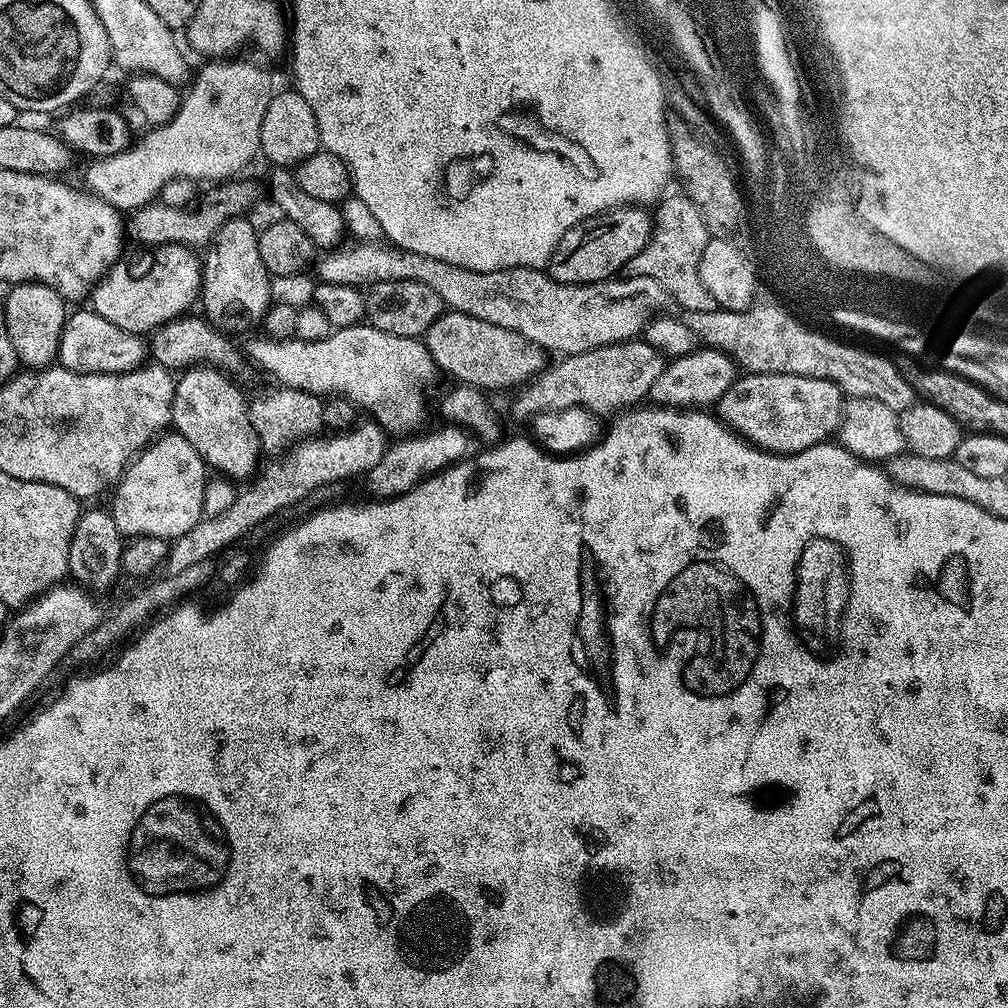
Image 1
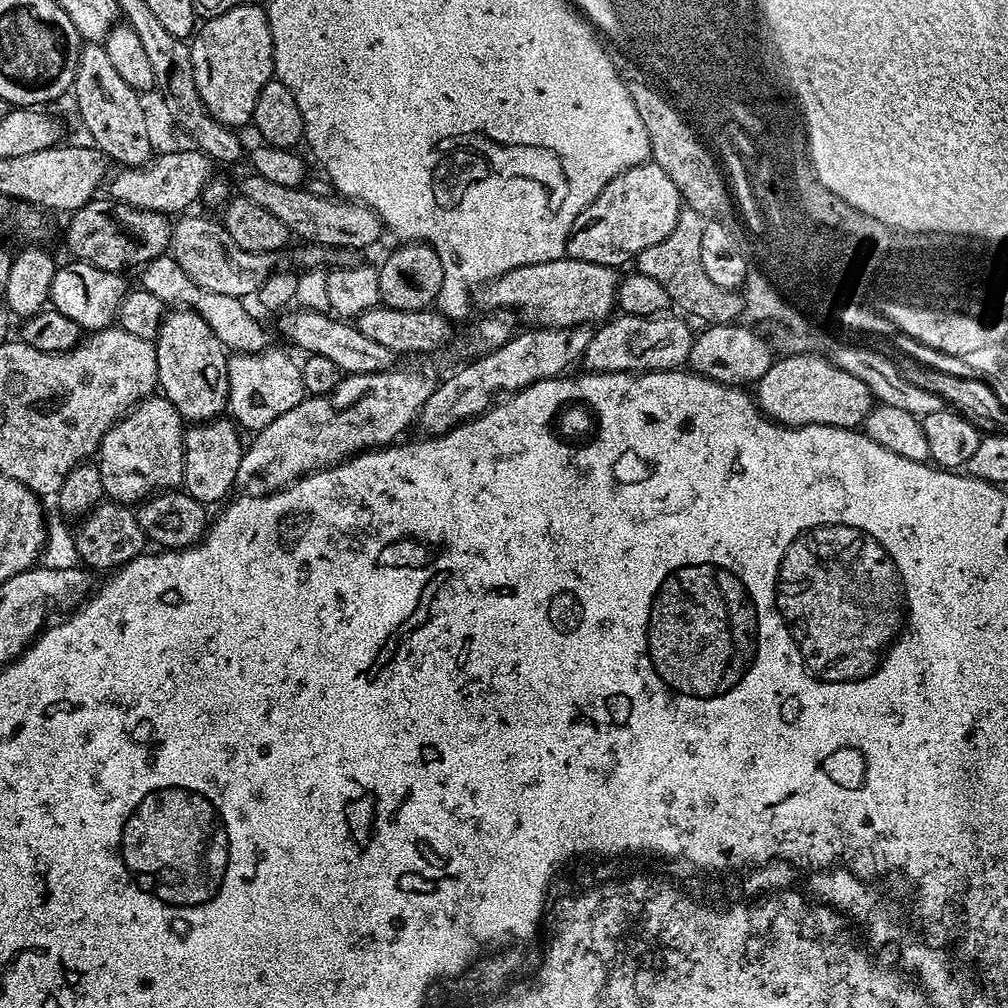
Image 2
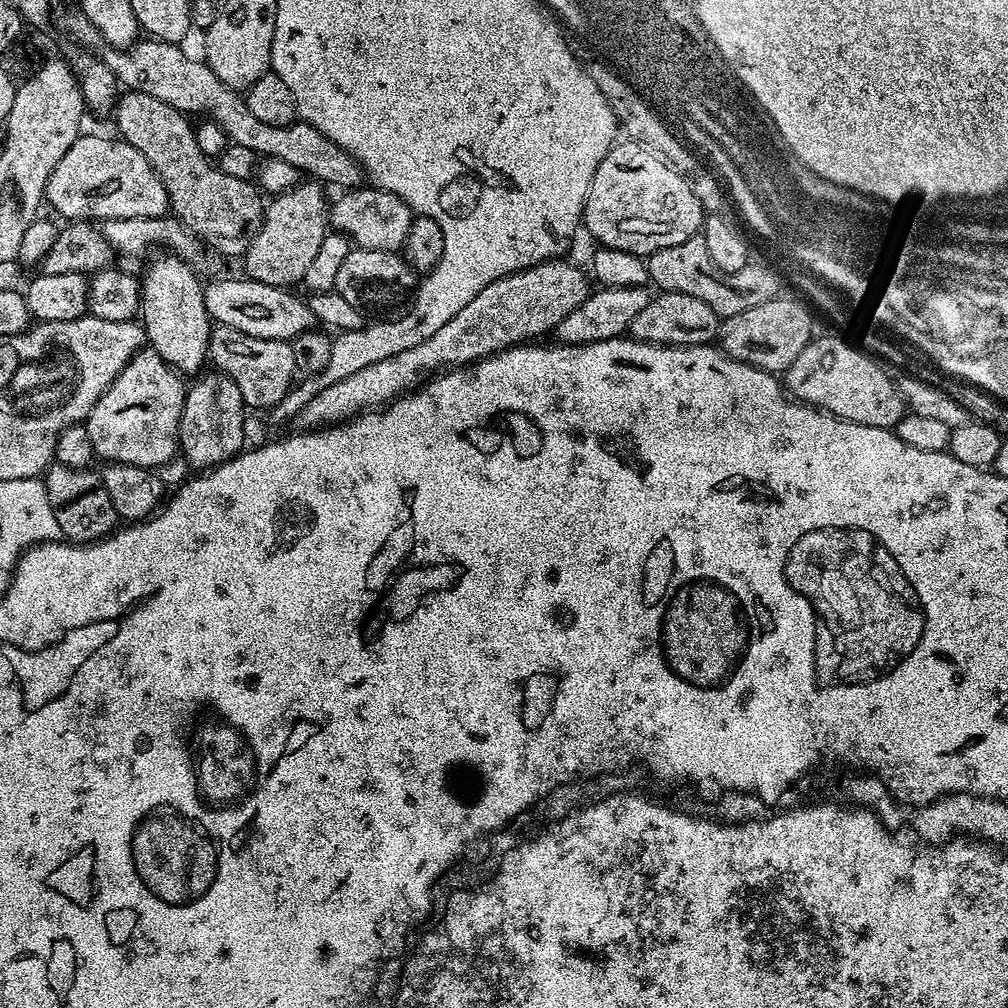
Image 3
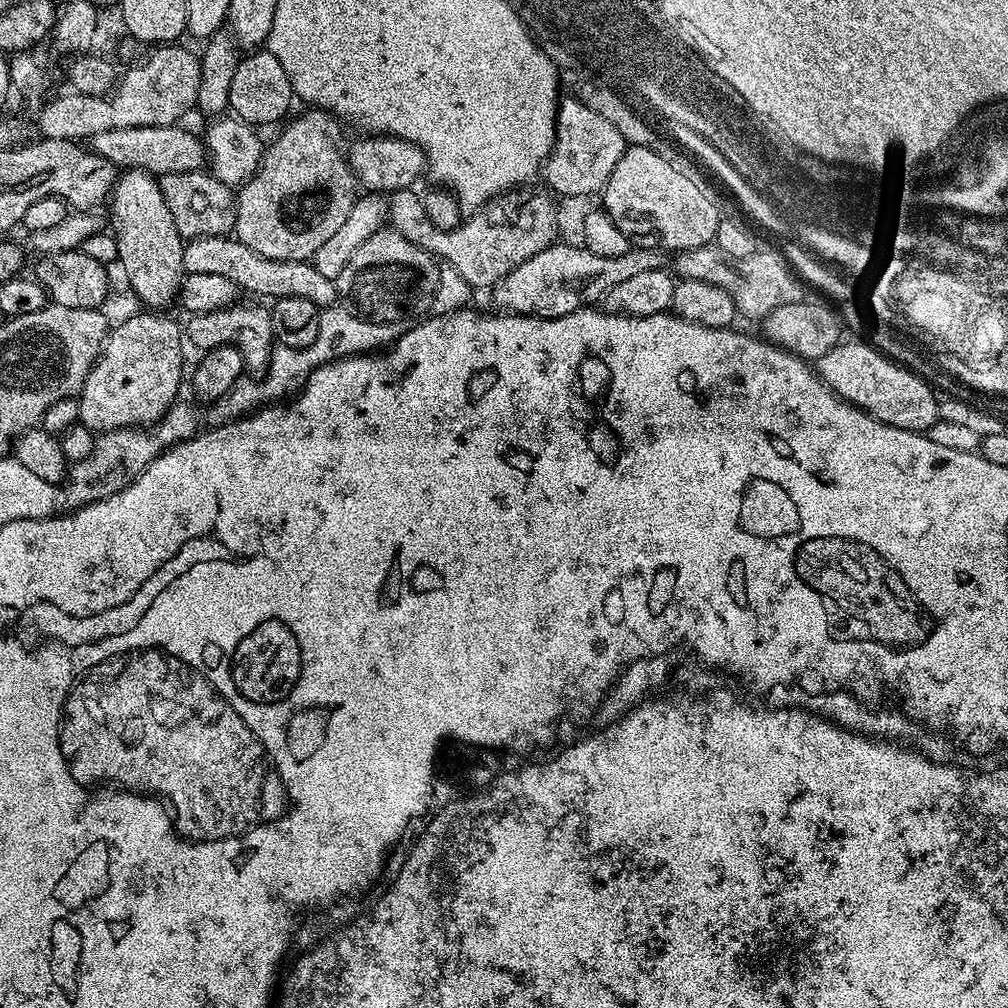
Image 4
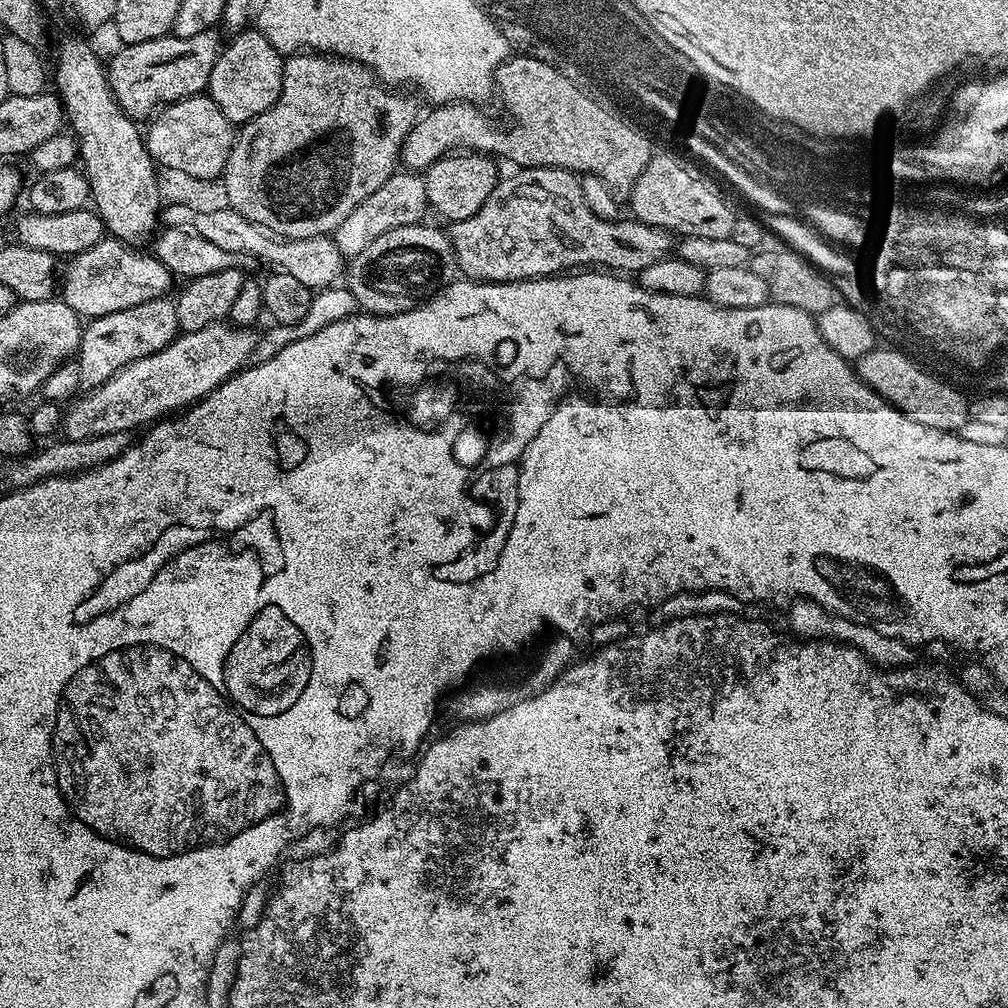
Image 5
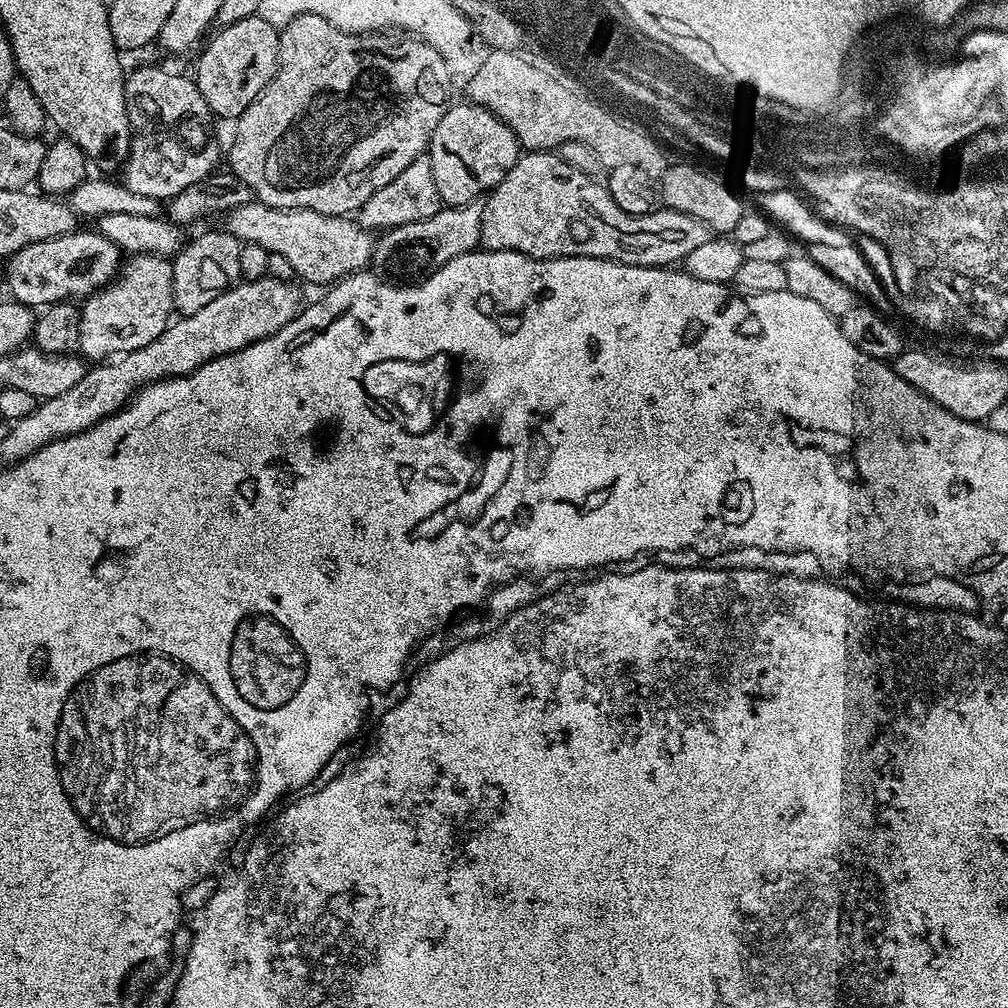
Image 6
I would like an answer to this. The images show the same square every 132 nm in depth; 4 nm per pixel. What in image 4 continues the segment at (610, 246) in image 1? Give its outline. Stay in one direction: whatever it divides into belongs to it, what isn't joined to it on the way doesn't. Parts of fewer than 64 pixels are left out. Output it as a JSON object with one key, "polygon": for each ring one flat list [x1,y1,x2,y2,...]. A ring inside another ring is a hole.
{"polygon":[[625,147,622,158,618,158,618,166,614,166,614,174,610,174,610,182,606,182,602,199,603,211,614,218,614,226,626,234,629,242,637,248,660,248,667,254,709,247,715,241,718,222,722,218,717,204,702,194,693,177,674,170,655,147]]}

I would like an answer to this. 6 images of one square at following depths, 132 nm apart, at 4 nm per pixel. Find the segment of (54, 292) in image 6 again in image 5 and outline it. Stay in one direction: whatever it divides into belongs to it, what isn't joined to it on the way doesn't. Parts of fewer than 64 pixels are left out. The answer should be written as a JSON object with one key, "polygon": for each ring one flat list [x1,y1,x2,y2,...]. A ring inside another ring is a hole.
{"polygon":[[105,236,103,239,94,244,94,246,90,247,89,250,84,250,82,254,78,254,74,257,71,257,65,264,67,264,65,270,63,267,62,275,60,278,60,296,71,309,74,309,76,313,78,313,82,318,85,319,96,319,98,317,105,317,106,314,117,313,118,310,126,310,132,309,134,306,142,305,143,302,154,301,158,299,163,299,167,294,168,290,172,283,174,283,174,277,172,272,168,267,162,266,162,262,155,257,153,253,148,252,148,254,144,252,140,252,144,250,139,250,129,245,122,243,120,240,115,237]]}

